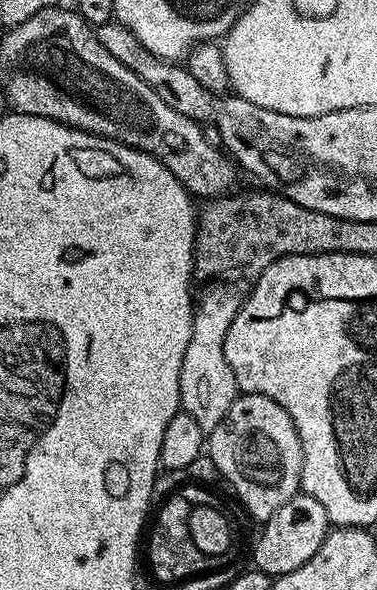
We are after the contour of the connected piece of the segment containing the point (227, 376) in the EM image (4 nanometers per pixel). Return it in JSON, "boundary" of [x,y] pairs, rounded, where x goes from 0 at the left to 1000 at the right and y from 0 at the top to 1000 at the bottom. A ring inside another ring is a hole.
{"boundary":[[[576,483],[536,503],[531,498],[512,527],[507,576],[496,581],[496,597],[485,600],[485,622],[475,622],[477,698],[507,703],[507,710],[517,710],[549,737],[592,717],[592,703],[613,697],[613,683],[623,683],[634,671],[623,629],[613,629],[613,615],[602,615],[597,576],[602,554],[613,554],[613,541],[623,541],[639,525],[642,508],[645,497],[623,485]]]}

